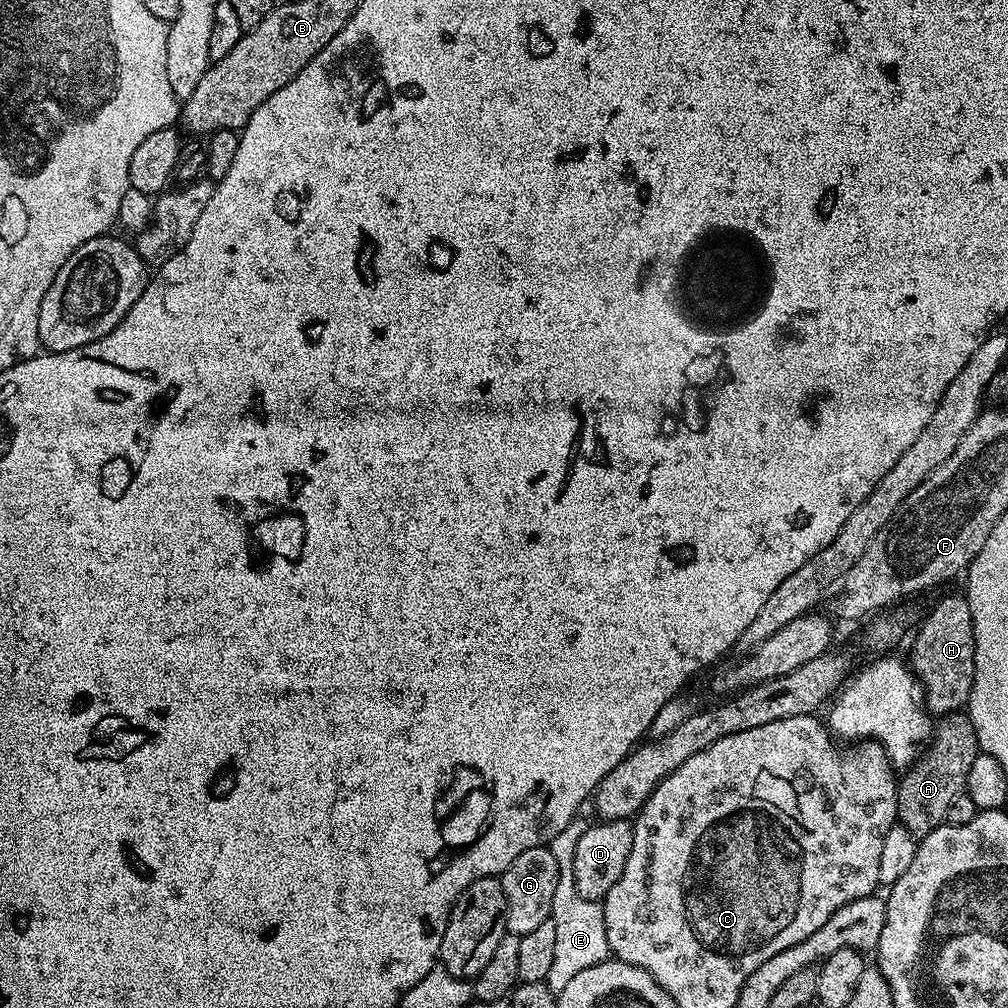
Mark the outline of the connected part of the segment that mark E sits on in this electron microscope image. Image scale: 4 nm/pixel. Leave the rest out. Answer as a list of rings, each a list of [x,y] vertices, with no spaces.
[[[565,875],[558,882],[556,904],[552,907],[551,920],[556,923],[554,930],[554,966],[550,966],[547,986],[550,991],[559,993],[566,990],[570,978],[582,970],[589,969],[598,962],[609,959],[608,939],[606,938],[606,918],[603,903],[587,900],[576,893],[574,878]]]

